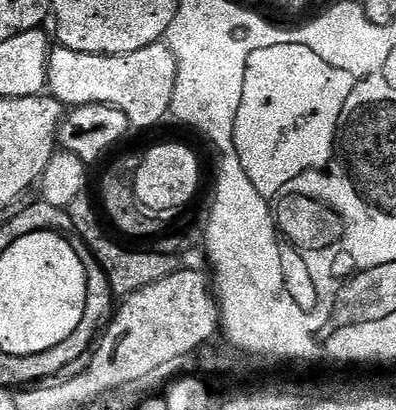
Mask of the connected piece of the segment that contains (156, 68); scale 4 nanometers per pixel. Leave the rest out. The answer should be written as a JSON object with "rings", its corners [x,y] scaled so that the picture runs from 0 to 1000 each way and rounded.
{"rings":[[[399,102],[381,112],[361,112],[361,122],[341,122],[318,137],[263,137],[260,132],[220,132],[199,122],[179,122],[152,112],[124,129],[124,210],[121,222],[154,254],[177,266],[199,259],[258,254],[298,263],[326,290],[328,305],[346,312],[386,312],[419,280],[429,280],[442,229],[442,190],[447,154],[442,132],[424,105]]]}

